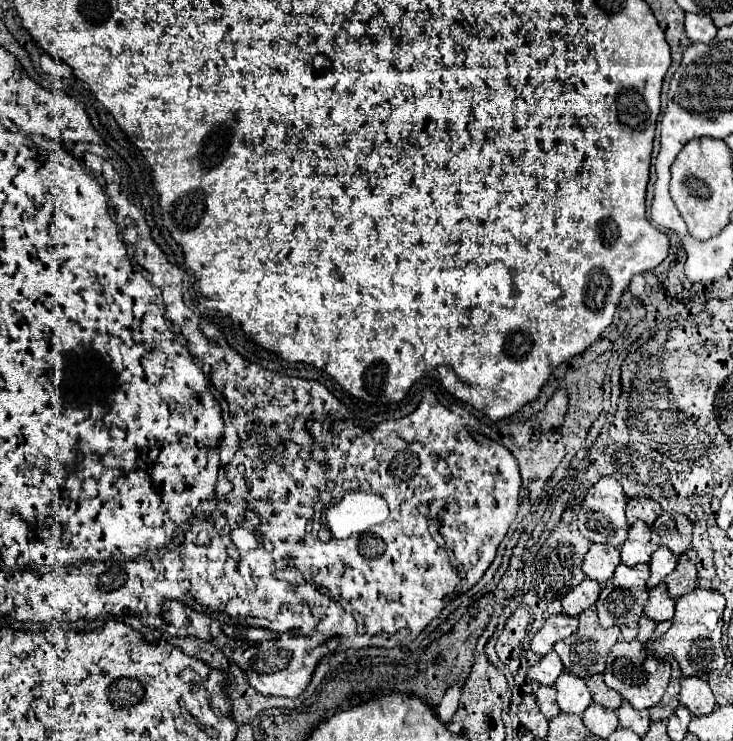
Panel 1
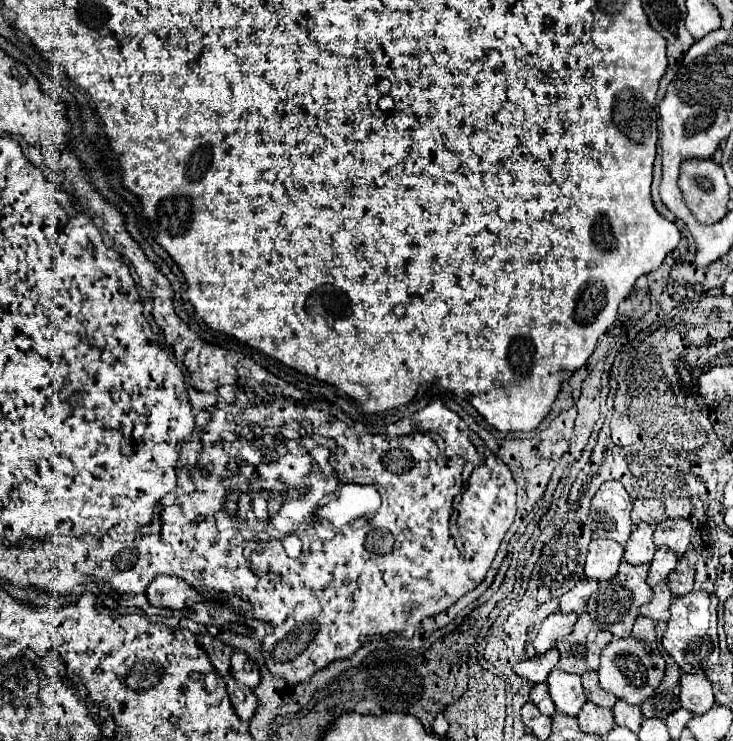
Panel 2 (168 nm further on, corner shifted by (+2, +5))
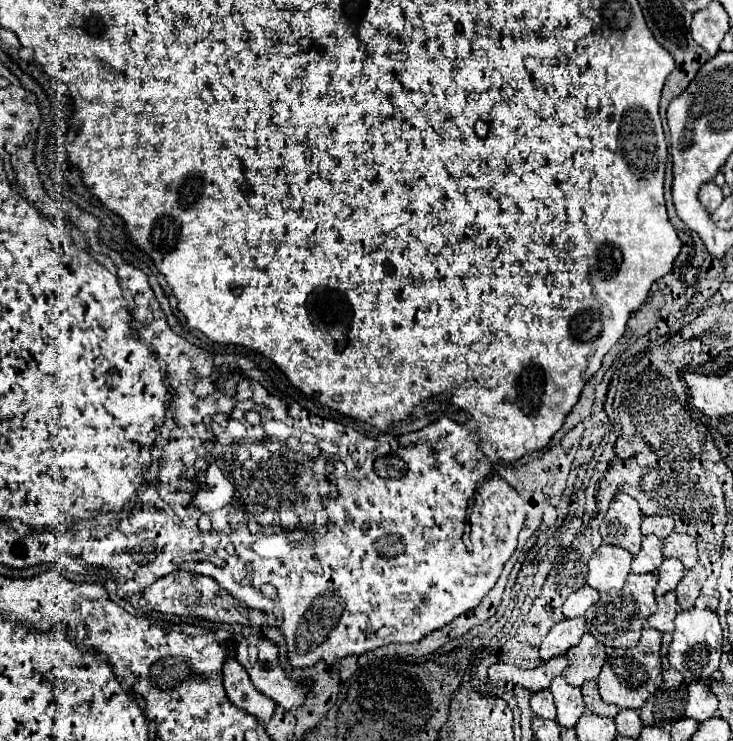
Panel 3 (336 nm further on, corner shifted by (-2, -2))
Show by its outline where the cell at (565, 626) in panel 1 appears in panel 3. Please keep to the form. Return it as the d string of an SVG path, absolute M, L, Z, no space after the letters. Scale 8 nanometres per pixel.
M572 618L572 620L558 622L540 646L542 660L550 660L554 656L566 654L572 646L576 646L580 642L584 632L586 632L586 620L584 618Z

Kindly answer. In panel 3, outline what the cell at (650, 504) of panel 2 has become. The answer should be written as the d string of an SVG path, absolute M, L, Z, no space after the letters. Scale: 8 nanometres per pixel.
M646 516L642 522L642 534L654 534L660 540L668 538L668 534L674 530L674 518L670 516Z

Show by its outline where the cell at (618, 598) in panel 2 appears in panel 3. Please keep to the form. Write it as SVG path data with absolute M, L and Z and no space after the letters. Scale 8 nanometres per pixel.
M630 574L622 590L610 590L600 594L600 600L590 606L590 610L584 614L588 632L610 648L632 648L640 640L644 620L656 610L656 574Z

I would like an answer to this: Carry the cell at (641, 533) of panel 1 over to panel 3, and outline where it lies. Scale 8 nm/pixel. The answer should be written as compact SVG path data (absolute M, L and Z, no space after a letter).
M644 536L642 550L632 560L632 572L636 572L636 574L656 572L662 566L662 560L664 560L662 542L656 536Z

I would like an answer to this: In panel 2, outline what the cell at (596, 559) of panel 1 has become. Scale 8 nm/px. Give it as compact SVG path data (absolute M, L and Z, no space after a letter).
M594 539L588 547L584 573L588 579L608 581L616 575L622 559L622 545L612 539Z

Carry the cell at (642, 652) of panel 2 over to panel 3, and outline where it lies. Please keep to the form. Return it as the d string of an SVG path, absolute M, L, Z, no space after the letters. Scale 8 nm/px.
M644 628L638 646L628 650L612 650L602 666L598 676L598 692L604 702L616 704L620 708L642 708L644 702L660 688L662 684L662 666L660 666L660 638L662 634Z

